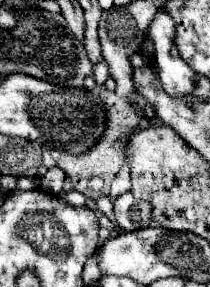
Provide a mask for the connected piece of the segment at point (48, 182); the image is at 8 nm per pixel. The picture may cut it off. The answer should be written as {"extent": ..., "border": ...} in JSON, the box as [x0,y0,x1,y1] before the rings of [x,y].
{"extent":[40,166,66,194],"border":[[[58,166],[48,168],[48,172],[40,178],[40,182],[42,182],[42,190],[52,192],[52,194],[60,194],[62,188],[64,188],[64,178],[66,178],[66,174],[64,174]]]}

